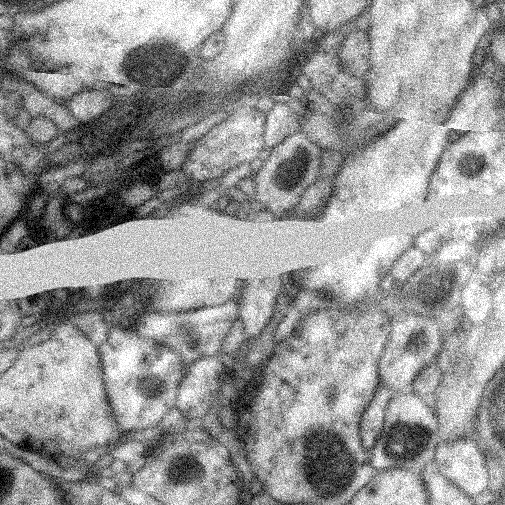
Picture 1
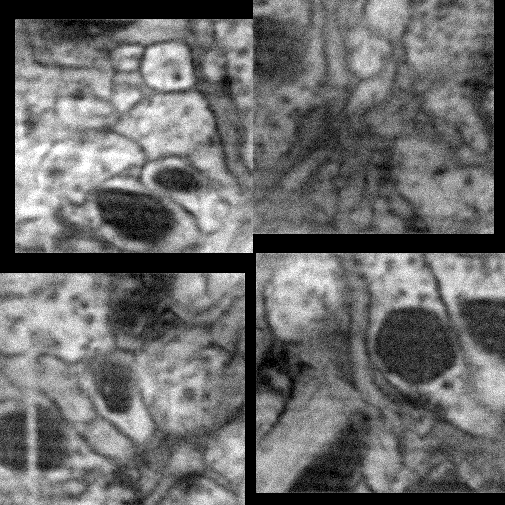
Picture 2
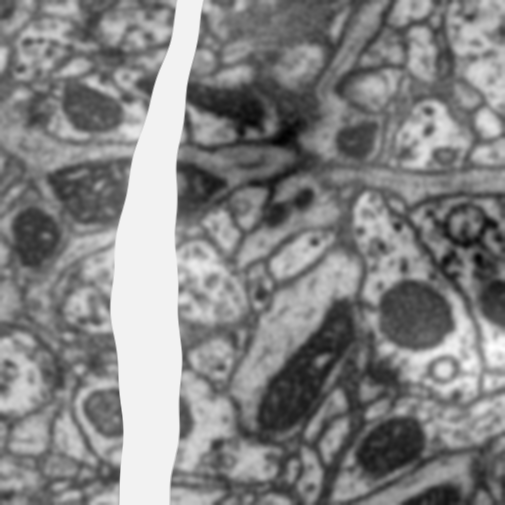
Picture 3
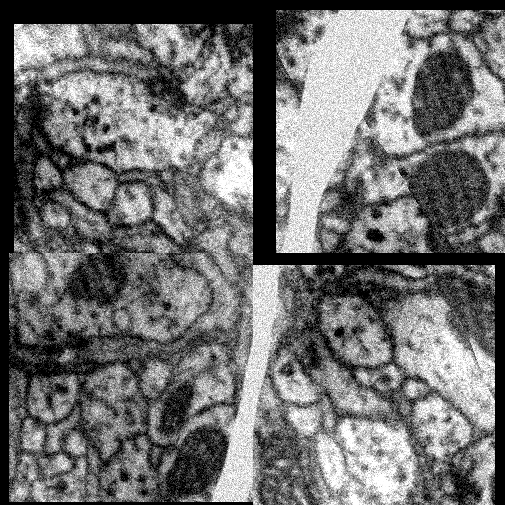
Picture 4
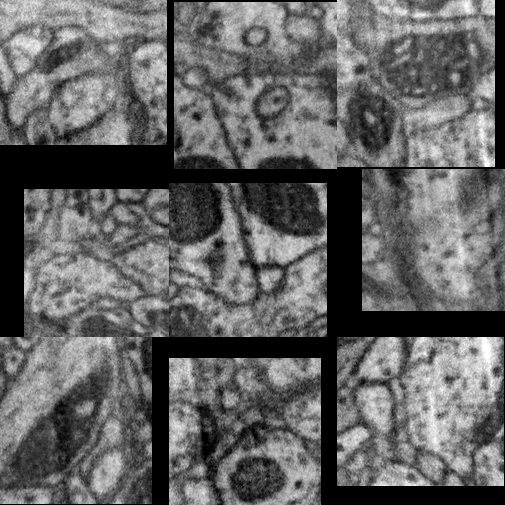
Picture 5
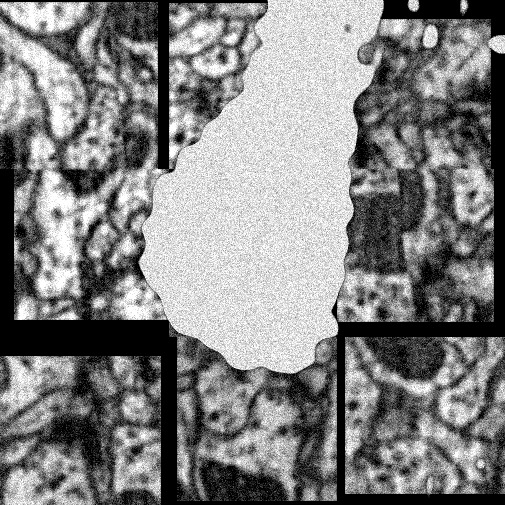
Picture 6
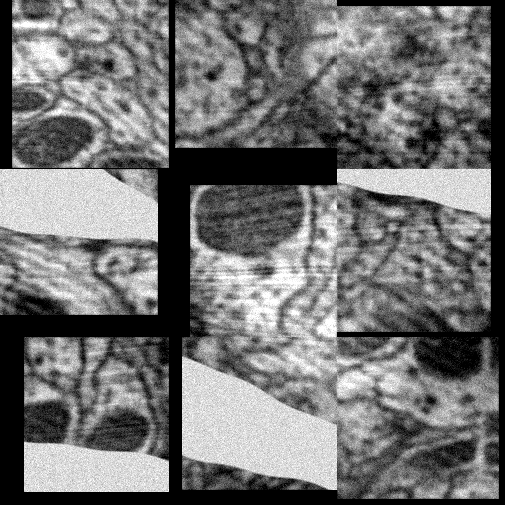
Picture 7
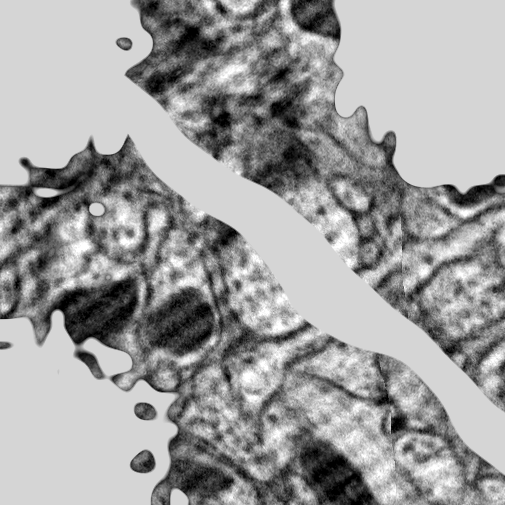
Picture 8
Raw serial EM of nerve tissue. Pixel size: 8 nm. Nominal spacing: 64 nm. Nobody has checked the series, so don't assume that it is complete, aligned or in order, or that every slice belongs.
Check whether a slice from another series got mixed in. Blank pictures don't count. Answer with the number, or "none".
1

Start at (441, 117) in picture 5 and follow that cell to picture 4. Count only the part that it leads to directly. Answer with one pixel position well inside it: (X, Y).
(331, 455)

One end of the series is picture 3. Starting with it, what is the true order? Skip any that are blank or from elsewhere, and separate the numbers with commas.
3, 5, 4, 2, 6, 8, 7

